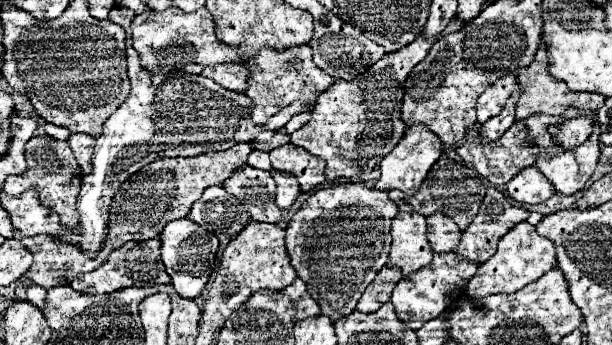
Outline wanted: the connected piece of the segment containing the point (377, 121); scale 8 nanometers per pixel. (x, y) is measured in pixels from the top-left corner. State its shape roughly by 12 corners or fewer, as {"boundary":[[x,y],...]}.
{"boundary":[[440,36],[318,96],[292,144],[328,182],[376,182],[406,132],[406,76]]}

